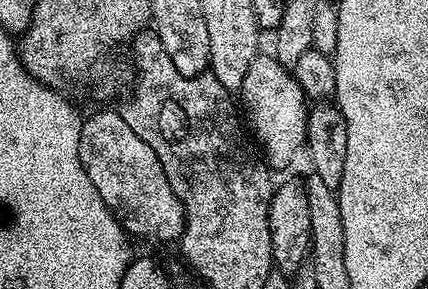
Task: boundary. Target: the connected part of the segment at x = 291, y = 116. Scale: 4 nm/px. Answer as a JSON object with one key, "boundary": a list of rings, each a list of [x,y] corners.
{"boundary":[[[261,53],[250,64],[239,95],[243,97],[242,108],[248,126],[255,131],[255,141],[261,148],[265,162],[275,171],[285,168],[298,152],[302,152],[307,140],[309,101],[303,88],[277,58],[269,53]]]}

